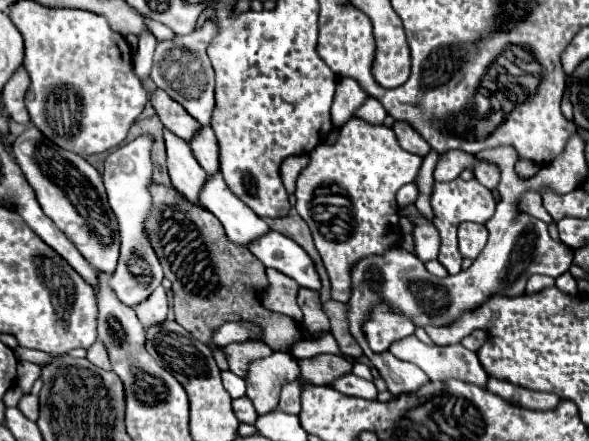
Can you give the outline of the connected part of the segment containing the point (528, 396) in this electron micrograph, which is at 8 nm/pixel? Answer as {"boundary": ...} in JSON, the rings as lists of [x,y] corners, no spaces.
{"boundary":[[[520,389],[520,407],[534,409],[534,411],[550,411],[556,409],[560,399],[552,393],[538,393],[530,389]]]}

